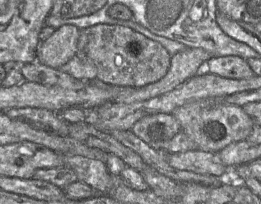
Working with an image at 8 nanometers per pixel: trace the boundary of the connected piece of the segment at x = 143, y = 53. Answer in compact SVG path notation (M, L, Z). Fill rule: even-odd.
M97 24L80 30L76 57L97 67L97 80L122 87L143 87L155 83L167 74L171 64L171 55L160 43L129 27L110 24Z

